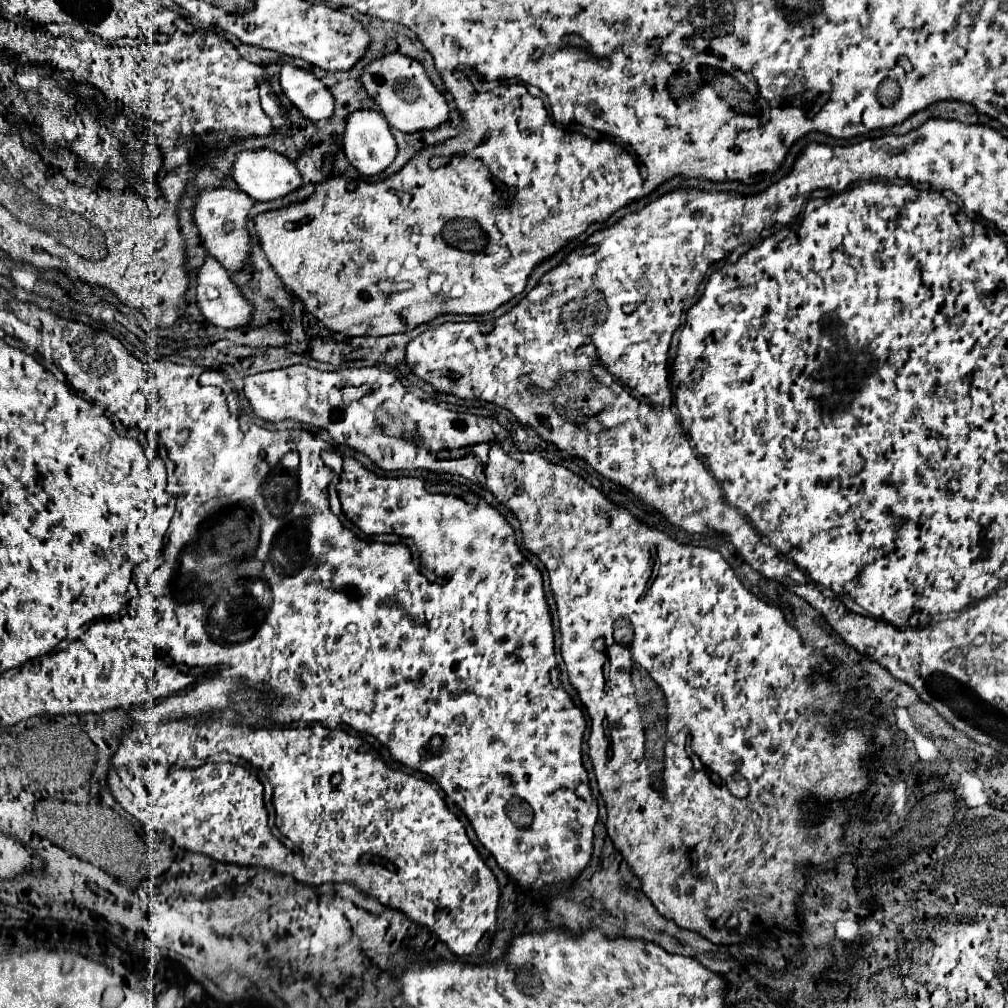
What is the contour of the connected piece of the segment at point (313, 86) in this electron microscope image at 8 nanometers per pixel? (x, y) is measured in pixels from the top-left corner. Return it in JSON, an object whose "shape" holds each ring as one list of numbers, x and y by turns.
{"shape":[[283,65,281,87,291,103,311,121,329,119,335,113,331,91,311,71,297,65]]}

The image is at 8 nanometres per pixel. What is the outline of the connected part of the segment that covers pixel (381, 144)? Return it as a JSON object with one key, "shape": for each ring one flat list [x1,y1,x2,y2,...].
{"shape":[[363,109,363,111,355,111,353,115,347,117,347,127,345,127,345,135,343,135,343,143,345,143,345,155,349,159,349,163,361,173,361,175,379,175,383,173,397,157,397,141,389,129,389,123,383,119,383,115,379,111,373,109]]}

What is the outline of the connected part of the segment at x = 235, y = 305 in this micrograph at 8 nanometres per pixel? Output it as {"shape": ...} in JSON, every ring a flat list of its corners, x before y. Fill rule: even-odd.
{"shape":[[207,257,205,265,199,269,195,289,197,289,199,307,209,323,223,327,223,329,241,329,241,327,251,325,251,317,253,317,251,301,247,297,243,297,241,289,231,279,231,273,223,265,219,265,213,257]]}

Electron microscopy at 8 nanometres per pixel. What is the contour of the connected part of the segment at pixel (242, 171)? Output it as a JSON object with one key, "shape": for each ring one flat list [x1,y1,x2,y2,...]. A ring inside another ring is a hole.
{"shape":[[273,149,237,153,235,165,233,165,233,179,237,181,241,191,245,191,249,197,253,197,259,203,283,199,285,195,289,195,289,193,297,191,299,187,303,187,303,179,301,179,299,169,287,157,275,153]]}

